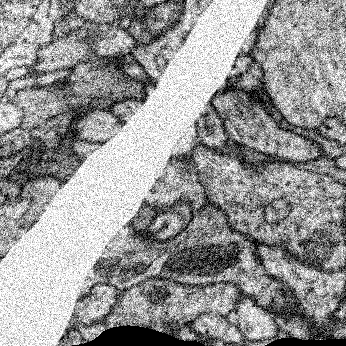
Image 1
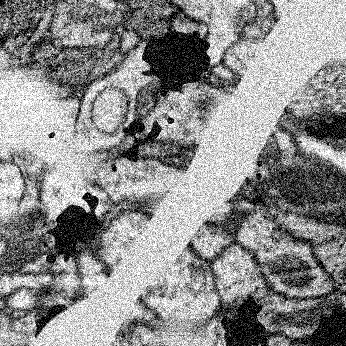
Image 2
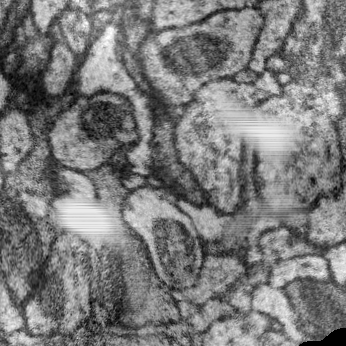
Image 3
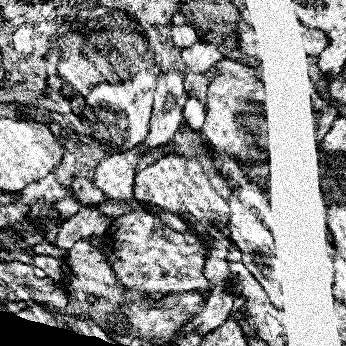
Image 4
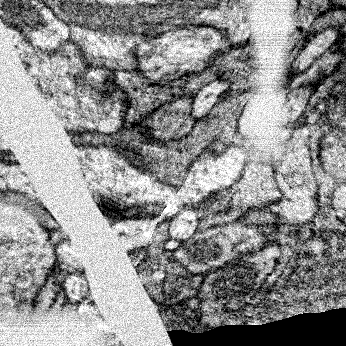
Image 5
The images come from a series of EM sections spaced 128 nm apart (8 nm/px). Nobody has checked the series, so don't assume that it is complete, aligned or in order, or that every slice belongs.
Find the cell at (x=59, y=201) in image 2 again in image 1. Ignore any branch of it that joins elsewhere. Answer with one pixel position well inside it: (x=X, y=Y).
(x=100, y=126)

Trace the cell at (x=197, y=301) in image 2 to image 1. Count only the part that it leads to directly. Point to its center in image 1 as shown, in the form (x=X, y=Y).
(x=169, y=224)

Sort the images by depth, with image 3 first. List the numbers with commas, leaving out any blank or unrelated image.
3, 4, 2, 5, 1

